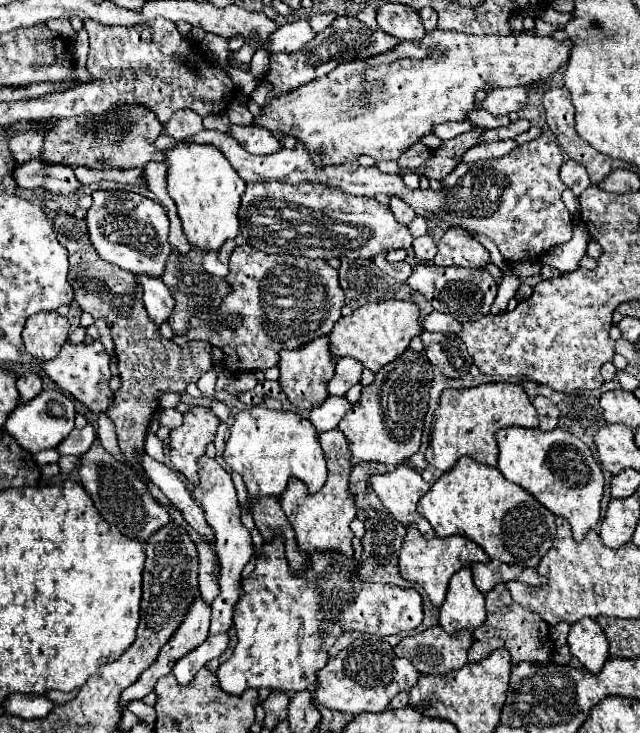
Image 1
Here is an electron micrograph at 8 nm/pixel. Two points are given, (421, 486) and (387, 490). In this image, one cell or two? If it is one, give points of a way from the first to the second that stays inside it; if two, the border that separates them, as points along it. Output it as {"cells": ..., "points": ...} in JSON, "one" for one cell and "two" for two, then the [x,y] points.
{"cells":"one","points":[[402,489],[392,483]]}

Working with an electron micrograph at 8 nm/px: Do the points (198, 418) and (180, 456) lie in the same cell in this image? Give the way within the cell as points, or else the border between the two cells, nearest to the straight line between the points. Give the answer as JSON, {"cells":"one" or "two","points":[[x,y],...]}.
{"cells":"one","points":[[190,437]]}

